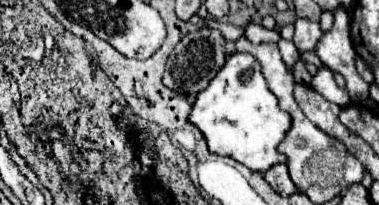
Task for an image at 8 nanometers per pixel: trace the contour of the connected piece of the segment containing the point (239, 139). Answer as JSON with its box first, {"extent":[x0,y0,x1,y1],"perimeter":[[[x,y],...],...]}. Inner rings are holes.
{"extent":[189,53,291,171],"perimeter":[[[233,53],[227,57],[225,67],[211,79],[209,87],[197,95],[197,101],[193,105],[193,111],[189,115],[189,121],[201,129],[201,133],[207,139],[209,151],[217,155],[229,155],[235,161],[243,163],[251,171],[267,171],[275,163],[285,163],[285,155],[277,151],[277,145],[285,139],[287,131],[291,129],[291,115],[287,111],[281,111],[277,105],[277,97],[269,91],[267,81],[261,73],[261,63],[251,53]]]}

